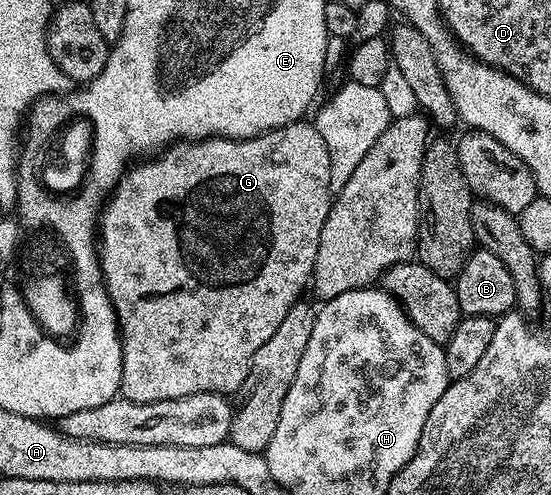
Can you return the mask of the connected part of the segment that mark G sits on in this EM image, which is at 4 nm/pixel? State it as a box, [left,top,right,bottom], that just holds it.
[97,121,332,404]

